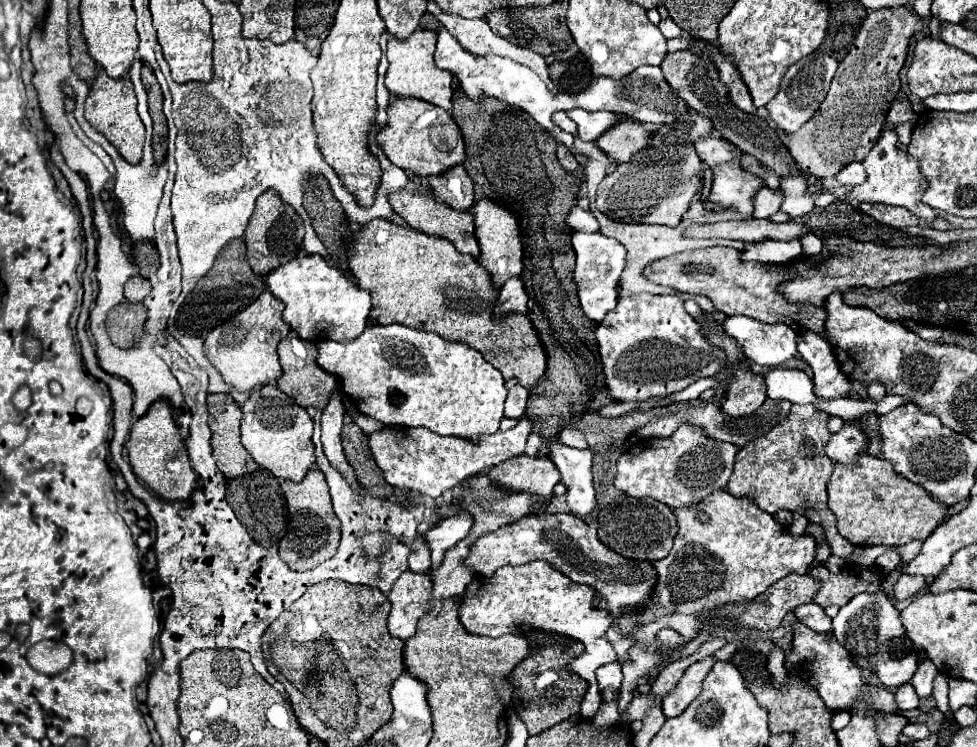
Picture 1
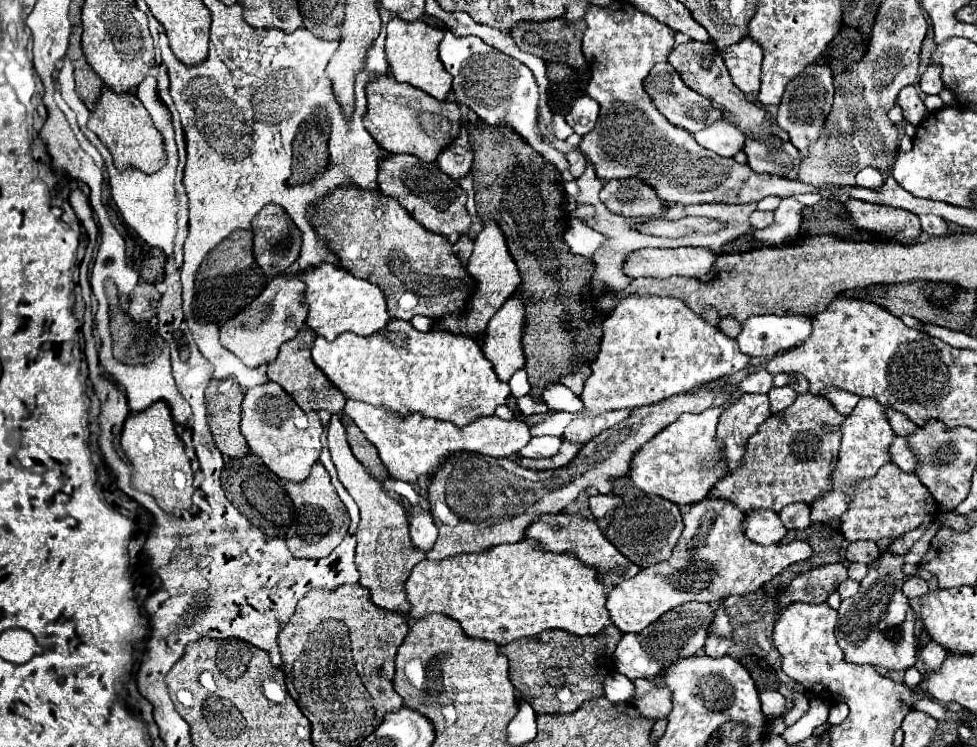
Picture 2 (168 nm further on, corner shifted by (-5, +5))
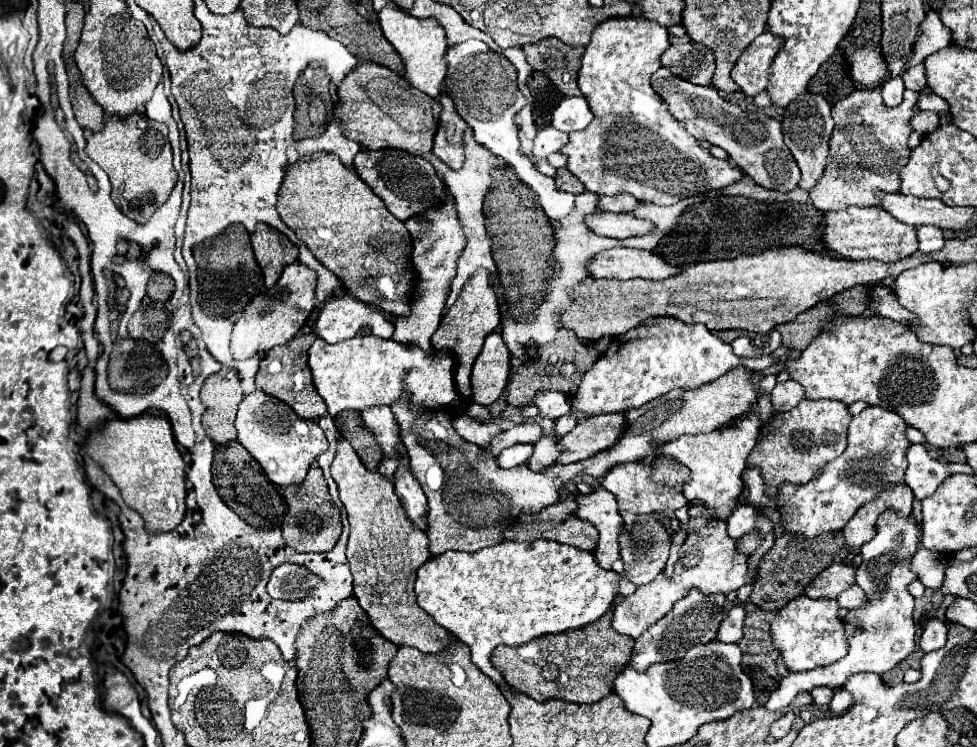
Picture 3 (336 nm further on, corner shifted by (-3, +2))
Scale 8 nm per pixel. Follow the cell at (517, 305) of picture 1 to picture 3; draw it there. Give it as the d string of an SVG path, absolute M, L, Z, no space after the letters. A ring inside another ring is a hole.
M492 332L472 368L472 402L490 406L500 398L510 376L510 354L498 332Z

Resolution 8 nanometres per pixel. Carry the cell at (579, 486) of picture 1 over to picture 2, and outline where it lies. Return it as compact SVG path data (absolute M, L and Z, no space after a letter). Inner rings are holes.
M534 437L518 455L522 457L552 457L560 451L562 439L560 437Z

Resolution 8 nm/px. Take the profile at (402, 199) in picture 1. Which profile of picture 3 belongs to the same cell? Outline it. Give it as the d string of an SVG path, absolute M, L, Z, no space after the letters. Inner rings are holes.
M386 148L386 150L360 150L354 156L354 172L372 188L372 192L384 200L384 206L398 218L398 220L406 220L422 210L428 210L432 206L438 206L444 200L444 182L442 178L438 178L434 166L424 160L422 156L412 156L410 152L402 152L402 150L394 150L394 148Z

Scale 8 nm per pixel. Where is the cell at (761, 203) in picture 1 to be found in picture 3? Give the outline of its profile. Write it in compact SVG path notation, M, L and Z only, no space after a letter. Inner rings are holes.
M610 18L596 26L578 74L578 86L588 100L594 120L584 130L568 134L568 144L560 148L560 154L568 156L566 168L586 186L586 190L610 196L628 192L636 200L670 206L688 196L720 190L742 178L738 166L728 160L718 160L706 148L702 148L696 138L692 138L686 128L668 112L666 102L652 90L650 76L660 68L660 54L668 46L668 30L642 18Z

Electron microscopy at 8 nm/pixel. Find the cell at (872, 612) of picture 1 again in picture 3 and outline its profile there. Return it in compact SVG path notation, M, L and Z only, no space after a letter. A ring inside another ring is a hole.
M886 510L880 514L876 522L874 538L860 548L862 564L856 568L856 584L866 592L866 604L858 610L852 610L844 618L846 634L850 650L848 654L824 668L808 670L808 672L788 672L776 692L772 692L770 700L766 702L768 710L780 710L790 706L798 692L808 692L814 686L828 686L828 688L842 688L844 682L858 672L872 672L882 676L884 672L892 670L900 664L908 654L914 652L916 646L916 626L912 620L914 598L908 592L910 582L918 576L910 570L910 560L914 558L920 542L920 526L916 524L914 516L900 516L894 510Z

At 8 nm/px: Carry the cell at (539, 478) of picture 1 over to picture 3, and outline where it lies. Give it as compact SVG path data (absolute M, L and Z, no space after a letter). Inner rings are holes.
M600 414L596 418L588 418L584 422L578 422L576 428L562 438L562 456L560 456L560 464L570 464L570 462L578 462L578 460L586 460L598 452L604 452L606 448L612 448L618 440L620 434L624 432L624 414Z

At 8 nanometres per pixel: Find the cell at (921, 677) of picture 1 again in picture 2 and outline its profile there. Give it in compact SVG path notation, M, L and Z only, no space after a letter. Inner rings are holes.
M930 641L928 645L922 647L920 657L922 657L922 663L926 667L926 673L934 673L934 671L938 671L942 667L942 663L946 659L946 651L938 643Z

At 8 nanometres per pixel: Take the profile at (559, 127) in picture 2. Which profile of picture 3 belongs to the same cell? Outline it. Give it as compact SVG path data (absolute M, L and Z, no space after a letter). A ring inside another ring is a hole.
M546 126L546 128L538 130L538 134L536 134L532 154L536 158L546 158L552 152L558 152L566 142L568 142L568 134L556 130L554 126Z

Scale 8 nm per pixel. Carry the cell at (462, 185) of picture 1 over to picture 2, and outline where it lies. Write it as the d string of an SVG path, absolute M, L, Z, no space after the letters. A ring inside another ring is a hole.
M462 127L460 137L440 153L438 167L440 171L458 181L470 173L470 165L472 165L472 149L468 143L468 131L466 127Z

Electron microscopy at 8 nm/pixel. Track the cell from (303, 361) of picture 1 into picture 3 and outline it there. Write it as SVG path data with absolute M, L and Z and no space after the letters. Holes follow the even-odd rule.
M306 332L306 334L294 336L284 346L276 346L276 348L268 350L266 356L262 358L258 374L256 374L256 388L258 390L266 392L272 398L286 402L304 420L316 420L326 414L326 404L318 396L314 382L312 382L312 374L308 370L308 348L312 346L312 342L316 338L318 336L314 332Z

